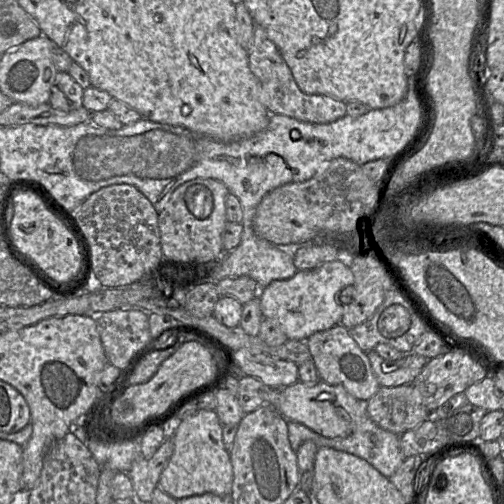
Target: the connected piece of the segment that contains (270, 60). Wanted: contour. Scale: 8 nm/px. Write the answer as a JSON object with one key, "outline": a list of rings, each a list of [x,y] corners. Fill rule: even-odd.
{"outline":[[[255,25],[249,68],[260,83],[259,100],[270,114],[285,115],[314,124],[332,123],[347,115],[347,103],[325,95],[305,94],[300,90],[277,47],[259,25]]]}

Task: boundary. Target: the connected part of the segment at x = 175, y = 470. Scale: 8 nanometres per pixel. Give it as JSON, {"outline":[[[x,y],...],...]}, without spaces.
{"outline":[[[201,410],[178,421],[171,428],[174,451],[160,475],[158,485],[176,500],[211,493],[230,496],[233,484],[233,467],[230,453],[223,442],[223,425],[216,411]]]}

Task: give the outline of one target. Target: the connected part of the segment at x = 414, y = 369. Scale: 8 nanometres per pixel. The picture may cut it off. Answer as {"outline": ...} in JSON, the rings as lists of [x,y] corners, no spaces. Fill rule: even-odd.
{"outline":[[[374,350],[366,354],[372,370],[382,387],[397,387],[411,384],[429,360],[414,353],[408,353],[398,360],[386,360]]]}

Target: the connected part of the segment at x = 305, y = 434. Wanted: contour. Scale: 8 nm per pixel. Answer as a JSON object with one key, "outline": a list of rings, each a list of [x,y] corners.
{"outline":[[[357,400],[355,427],[353,432],[347,437],[326,438],[301,423],[288,421],[288,438],[292,450],[296,453],[303,442],[310,440],[313,441],[318,448],[333,448],[362,458],[383,476],[390,478],[405,459],[405,456],[400,449],[400,435],[386,431],[375,424],[368,415],[367,404],[368,401]]]}

